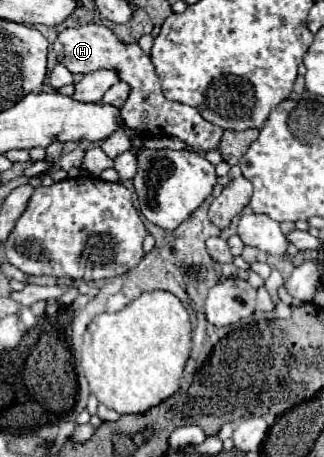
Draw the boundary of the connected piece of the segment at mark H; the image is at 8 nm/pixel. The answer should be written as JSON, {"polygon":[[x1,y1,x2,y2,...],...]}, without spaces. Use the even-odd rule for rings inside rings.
{"polygon":[[85,24,79,28,65,28,53,42,53,50,57,54,57,60,63,66,67,66,73,74,89,74,101,68,113,68,119,80,129,84,131,92,129,100,121,106,121,120,125,120,129,128,137,128,139,138,145,140,155,136,175,136,187,148,193,148,201,154,219,148,223,130,217,128,215,124,209,124,195,108,171,102,163,96,159,78,155,74,155,66,149,54,145,54,137,42,127,44,119,40,119,36,103,24]]}

